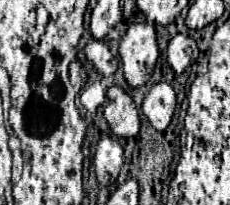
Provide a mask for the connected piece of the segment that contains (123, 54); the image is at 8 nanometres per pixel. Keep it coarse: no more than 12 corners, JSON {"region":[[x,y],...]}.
{"region":[[132,22],[120,40],[126,82],[150,80],[158,60],[156,30]]}

